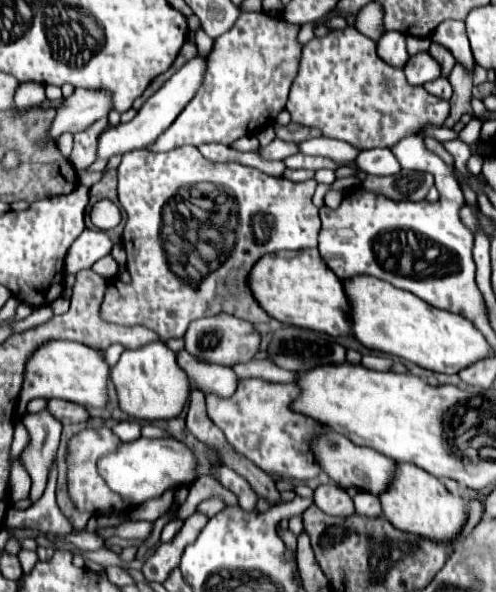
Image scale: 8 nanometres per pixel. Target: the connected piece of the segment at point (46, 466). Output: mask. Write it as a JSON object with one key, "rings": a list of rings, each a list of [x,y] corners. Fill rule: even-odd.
{"rings":[[[41,410],[39,414],[27,412],[23,416],[23,424],[31,434],[31,442],[23,450],[21,462],[31,476],[29,500],[35,504],[43,496],[49,472],[55,464],[59,438],[61,438],[61,422],[49,416],[47,410]]]}

